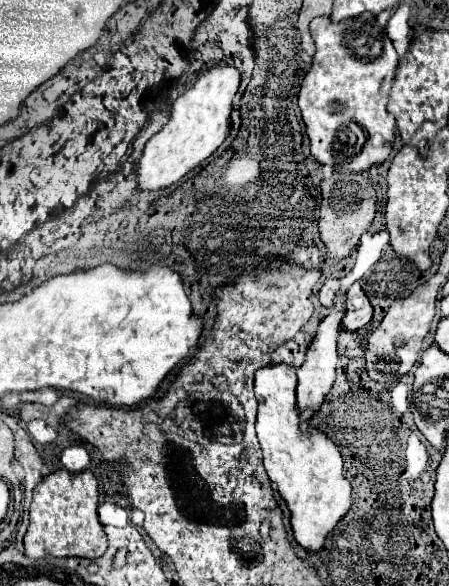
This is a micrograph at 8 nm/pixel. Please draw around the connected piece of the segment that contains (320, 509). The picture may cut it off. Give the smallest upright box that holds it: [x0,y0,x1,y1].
[254,365,350,551]

